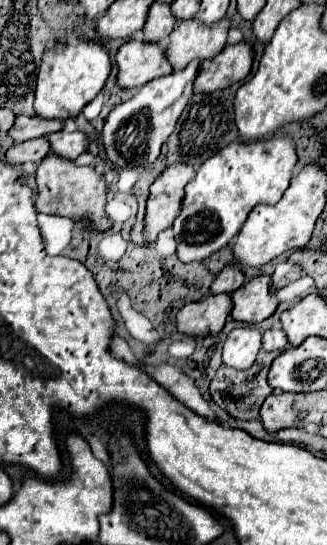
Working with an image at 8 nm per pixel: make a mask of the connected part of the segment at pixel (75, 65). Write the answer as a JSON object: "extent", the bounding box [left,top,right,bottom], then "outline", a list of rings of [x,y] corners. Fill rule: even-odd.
{"extent":[34,42,110,120],"outline":[[[78,42],[76,46],[64,46],[64,50],[48,50],[44,54],[38,84],[34,110],[36,116],[46,120],[66,120],[76,118],[86,104],[90,104],[98,92],[104,88],[106,78],[110,76],[110,56],[104,46],[92,42]]]}

